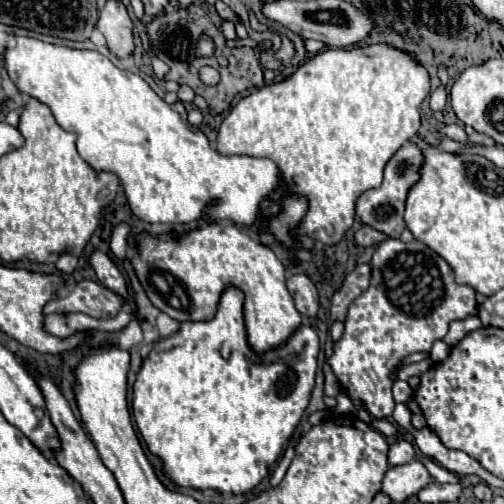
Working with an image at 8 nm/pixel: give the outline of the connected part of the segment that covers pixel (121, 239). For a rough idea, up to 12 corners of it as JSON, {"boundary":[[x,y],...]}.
{"boundary":[[127,223],[113,228],[109,244],[118,259],[126,257],[131,228]]}

